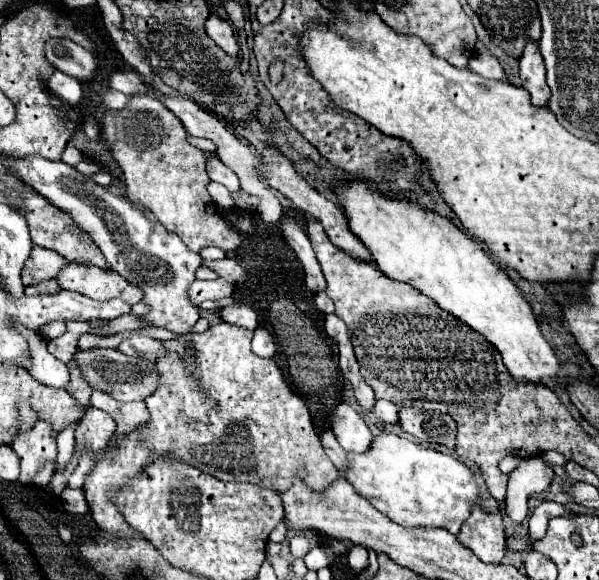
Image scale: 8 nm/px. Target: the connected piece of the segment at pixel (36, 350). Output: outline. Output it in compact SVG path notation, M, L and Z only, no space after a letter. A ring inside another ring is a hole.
M16 326L16 330L20 334L26 336L28 340L28 346L30 346L30 352L32 352L32 368L28 368L30 376L40 382L40 384L46 384L46 386L54 386L54 388L62 388L68 378L70 378L70 372L66 368L64 362L60 362L58 358L54 358L48 350L46 350L46 340L36 334L36 332L28 332L24 326Z

